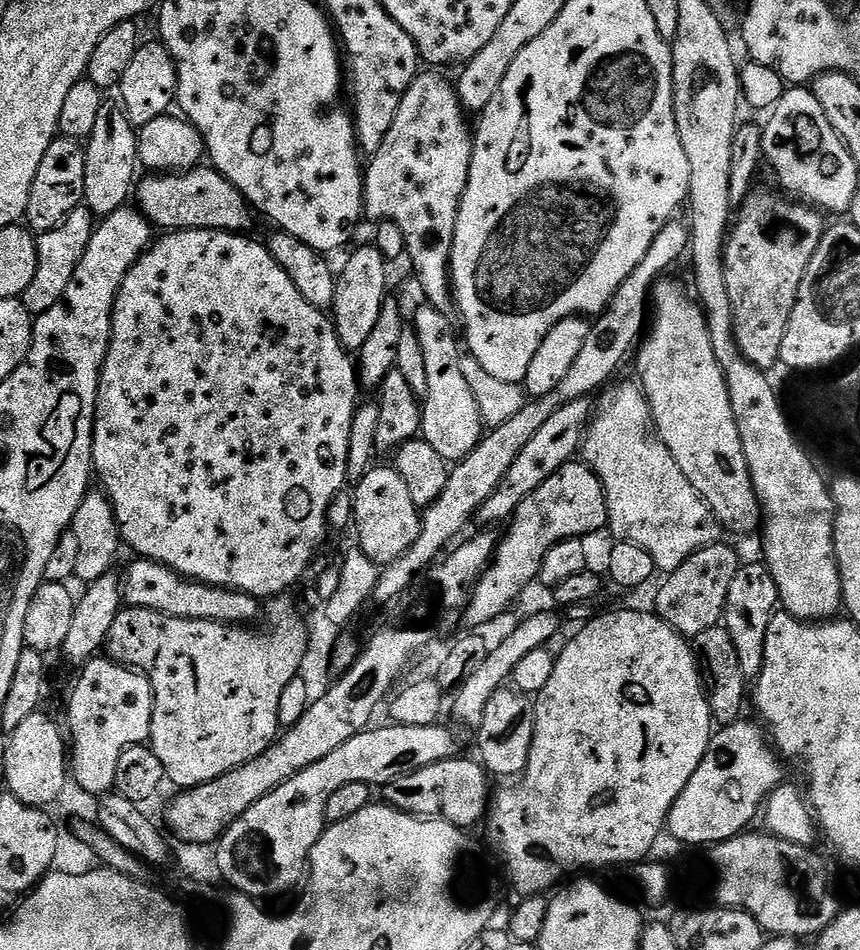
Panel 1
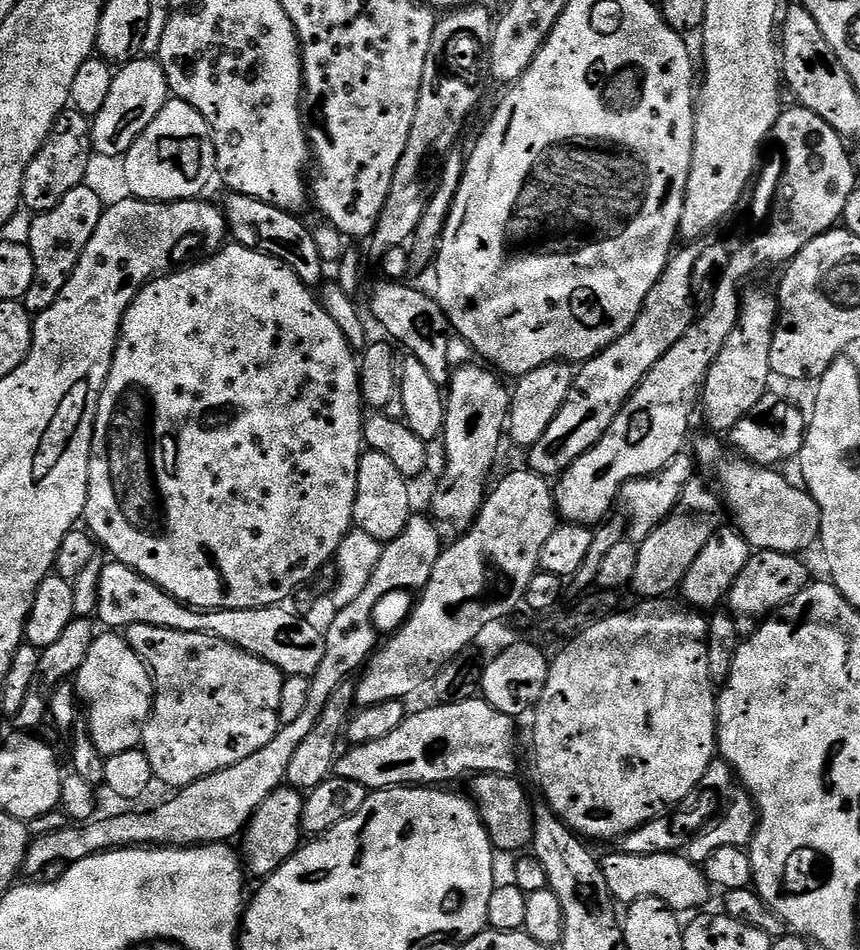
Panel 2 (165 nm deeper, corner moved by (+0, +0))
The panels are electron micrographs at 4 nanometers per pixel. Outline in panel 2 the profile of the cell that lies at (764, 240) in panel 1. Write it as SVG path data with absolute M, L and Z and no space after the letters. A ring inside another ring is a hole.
M745 287L740 294L740 313L726 346L718 350L718 358L710 366L702 389L702 412L711 431L728 434L738 422L746 418L762 398L769 393L767 379L770 378L770 346L776 329L778 300L764 288Z

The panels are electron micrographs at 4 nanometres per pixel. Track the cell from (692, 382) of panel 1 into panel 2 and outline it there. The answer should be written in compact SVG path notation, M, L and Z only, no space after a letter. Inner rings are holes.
M707 434L696 444L695 459L704 468L716 475L719 495L727 515L732 515L731 523L742 533L749 546L757 552L790 552L804 554L807 548L815 549L820 538L820 511L814 498L799 483L791 484L784 476L779 476L771 467L764 467L745 459L735 451L724 449L725 441L719 435Z

